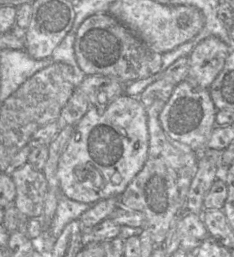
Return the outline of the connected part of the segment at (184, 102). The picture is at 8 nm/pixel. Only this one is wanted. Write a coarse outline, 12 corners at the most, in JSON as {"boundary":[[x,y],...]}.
{"boundary":[[178,83],[159,120],[167,136],[204,151],[216,126],[209,90]]}

